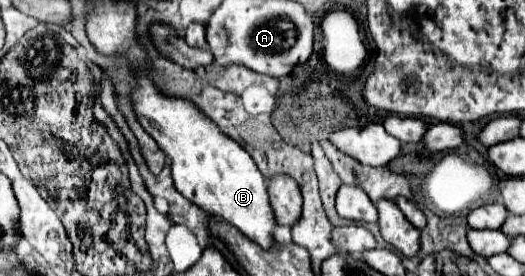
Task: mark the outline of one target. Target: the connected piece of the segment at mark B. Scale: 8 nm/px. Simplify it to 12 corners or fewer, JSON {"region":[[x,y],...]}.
{"region":[[146,77],[138,121],[176,189],[264,251],[278,221],[266,179],[196,105]]}

